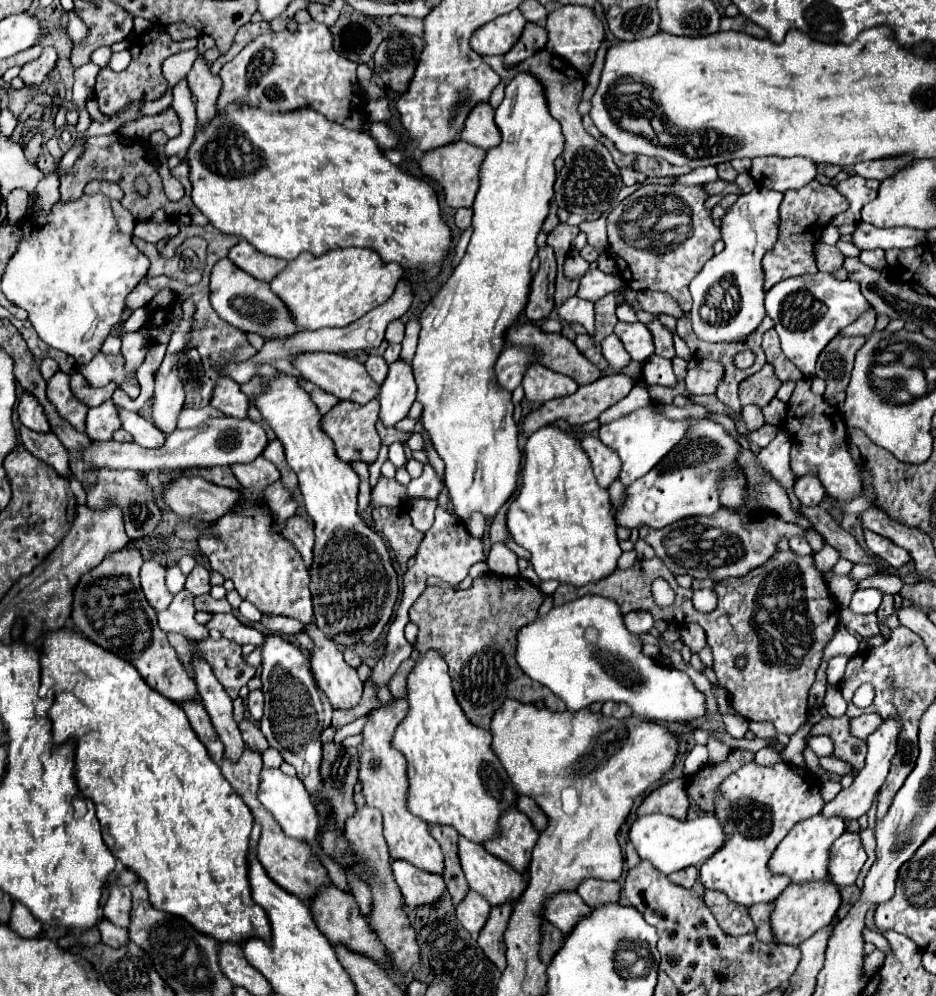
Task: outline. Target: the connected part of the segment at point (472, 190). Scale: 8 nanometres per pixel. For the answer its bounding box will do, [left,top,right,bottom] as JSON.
[420,138,486,208]

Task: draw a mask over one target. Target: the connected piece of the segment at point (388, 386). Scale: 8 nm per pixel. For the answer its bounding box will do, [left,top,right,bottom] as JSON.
[378,360,416,426]

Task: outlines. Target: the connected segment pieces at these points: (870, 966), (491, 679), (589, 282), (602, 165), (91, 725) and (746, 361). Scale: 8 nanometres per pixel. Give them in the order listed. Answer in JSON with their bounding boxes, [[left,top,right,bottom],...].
[[864,950,884,976],[410,574,566,730],[578,268,624,302],[482,50,624,214],[40,628,268,944],[734,350,756,370]]

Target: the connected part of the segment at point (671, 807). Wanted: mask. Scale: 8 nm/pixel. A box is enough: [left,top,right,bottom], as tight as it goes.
[636,780,688,820]

